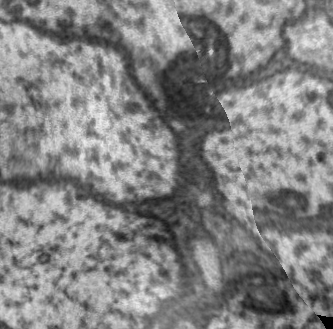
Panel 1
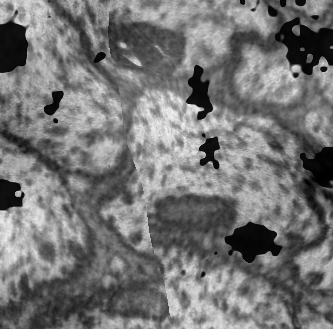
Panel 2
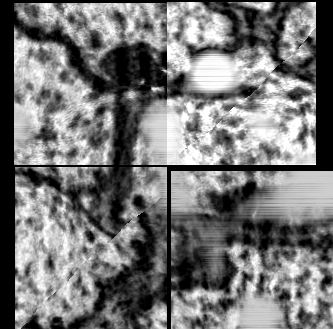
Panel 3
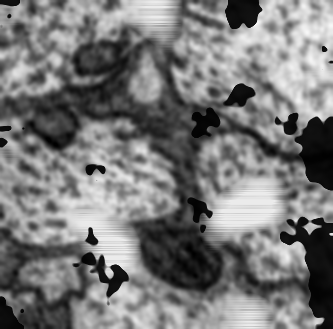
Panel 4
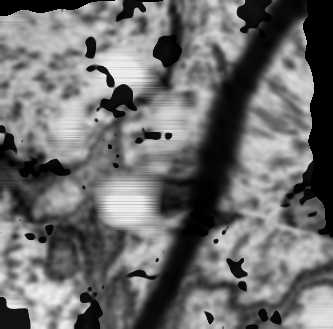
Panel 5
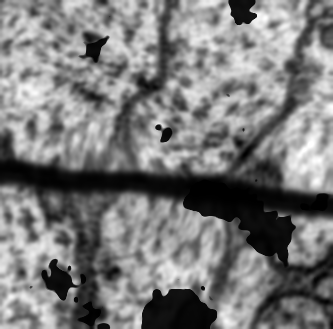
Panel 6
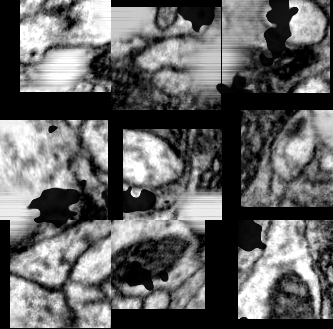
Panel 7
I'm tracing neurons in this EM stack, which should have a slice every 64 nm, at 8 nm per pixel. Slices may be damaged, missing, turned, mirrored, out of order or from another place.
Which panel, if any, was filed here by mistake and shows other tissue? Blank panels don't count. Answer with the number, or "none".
7

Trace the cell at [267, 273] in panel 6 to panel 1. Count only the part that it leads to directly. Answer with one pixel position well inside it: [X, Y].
[314, 39]

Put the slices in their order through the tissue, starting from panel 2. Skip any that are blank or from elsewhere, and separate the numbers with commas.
2, 3, 4, 5, 1, 6

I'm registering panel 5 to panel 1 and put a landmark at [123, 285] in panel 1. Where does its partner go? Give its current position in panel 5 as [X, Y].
[21, 121]

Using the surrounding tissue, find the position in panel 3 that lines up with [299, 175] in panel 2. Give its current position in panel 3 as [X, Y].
[310, 118]

